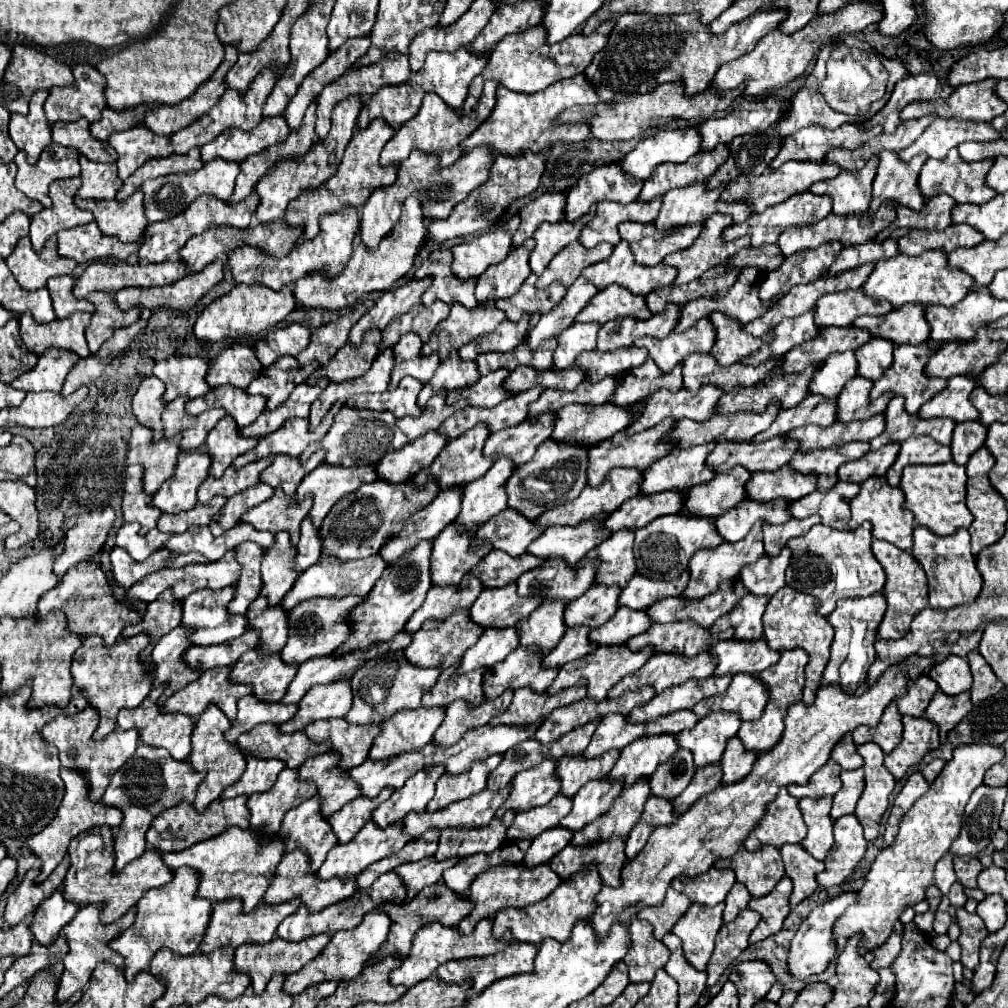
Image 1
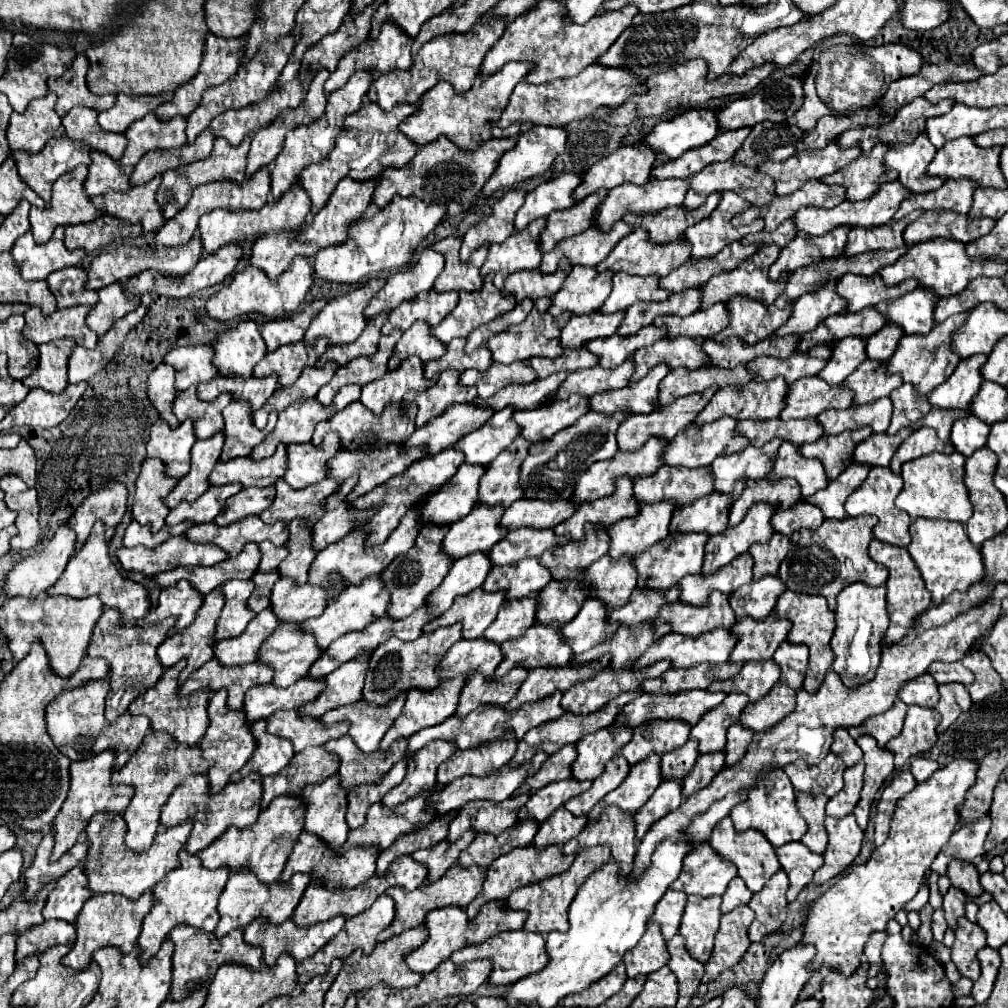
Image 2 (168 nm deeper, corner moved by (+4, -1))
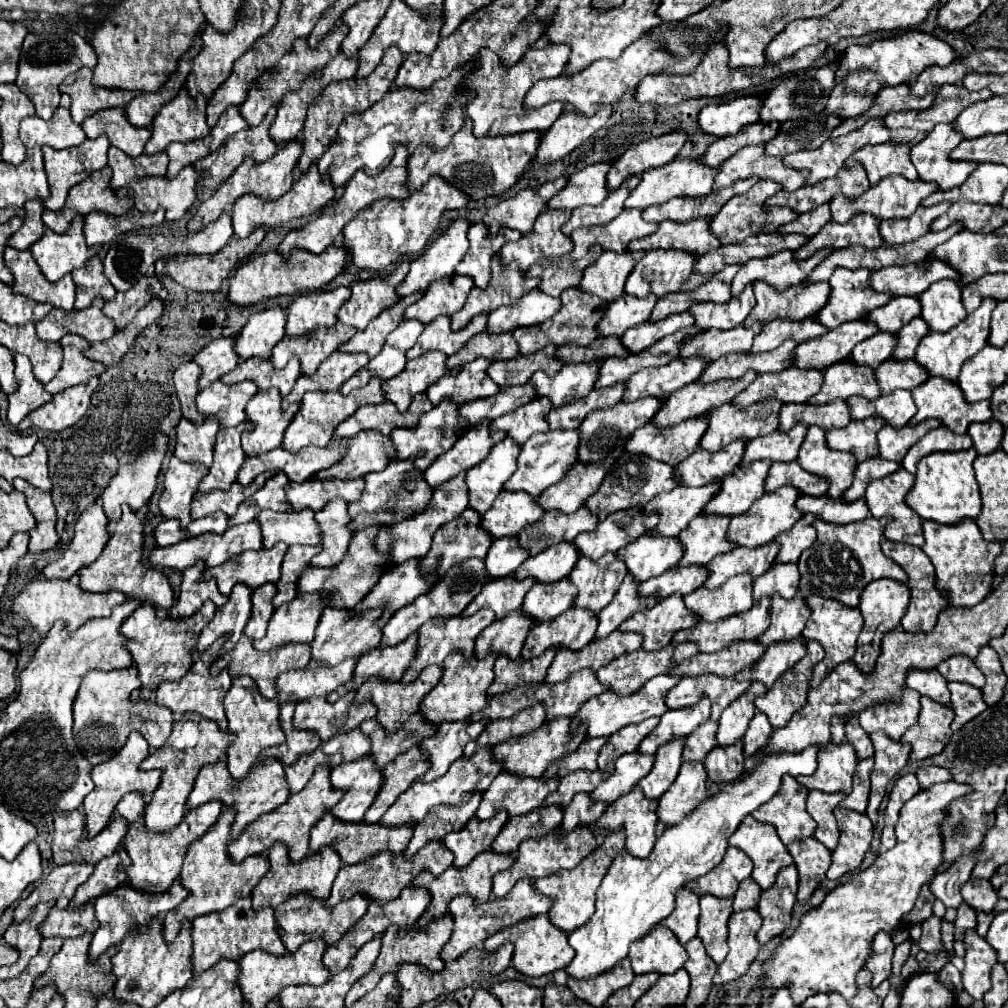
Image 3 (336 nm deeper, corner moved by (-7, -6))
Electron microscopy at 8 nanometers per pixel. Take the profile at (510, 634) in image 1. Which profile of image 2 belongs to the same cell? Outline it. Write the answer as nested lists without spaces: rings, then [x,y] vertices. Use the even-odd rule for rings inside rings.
[[[537,594],[519,602],[505,602],[497,618],[491,622],[491,626],[481,638],[493,644],[503,644],[505,640],[521,638],[535,622],[535,606]]]

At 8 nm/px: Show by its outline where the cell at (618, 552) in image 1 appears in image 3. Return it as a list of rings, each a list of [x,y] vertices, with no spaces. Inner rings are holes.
[[[708,483],[706,487],[676,487],[658,495],[658,499],[646,505],[648,511],[660,513],[660,523],[654,531],[666,537],[678,537],[678,533],[688,527],[690,519],[702,515],[718,487],[720,483]]]

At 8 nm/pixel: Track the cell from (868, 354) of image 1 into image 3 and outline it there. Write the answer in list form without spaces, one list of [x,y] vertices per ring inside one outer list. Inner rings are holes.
[[[922,317],[912,319],[908,325],[904,325],[896,337],[898,337],[898,345],[894,349],[894,357],[896,359],[912,359],[914,351],[922,339],[922,335],[926,335],[930,331],[930,327],[926,327],[926,321]]]

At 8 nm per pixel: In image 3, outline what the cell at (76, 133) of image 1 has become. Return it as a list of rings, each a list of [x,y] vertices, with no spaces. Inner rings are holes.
[[[102,109],[90,115],[82,129],[88,139],[96,139],[98,135],[106,135],[110,143],[122,149],[130,157],[138,157],[144,151],[146,141],[150,139],[150,127],[134,127],[126,119],[124,109]]]

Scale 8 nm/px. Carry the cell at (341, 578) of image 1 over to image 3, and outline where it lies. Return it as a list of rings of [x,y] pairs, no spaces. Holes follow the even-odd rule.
[[[462,471],[462,475],[456,475],[454,479],[450,479],[450,483],[442,483],[442,487],[438,487],[434,491],[432,501],[428,503],[428,507],[424,509],[424,513],[414,515],[412,519],[406,519],[402,523],[390,525],[390,527],[382,527],[380,535],[376,537],[376,547],[382,553],[390,553],[390,561],[394,565],[412,559],[412,557],[422,557],[426,555],[426,551],[430,551],[432,545],[432,537],[436,533],[438,527],[442,527],[442,523],[448,523],[450,519],[456,519],[466,507],[466,471]]]

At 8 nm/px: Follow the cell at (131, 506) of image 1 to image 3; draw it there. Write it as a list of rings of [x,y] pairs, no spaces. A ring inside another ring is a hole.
[[[170,459],[168,471],[164,475],[164,493],[160,497],[160,509],[166,519],[180,519],[186,527],[190,519],[190,503],[198,491],[200,479],[208,473],[208,467],[198,467],[198,463],[182,463],[180,459]]]

